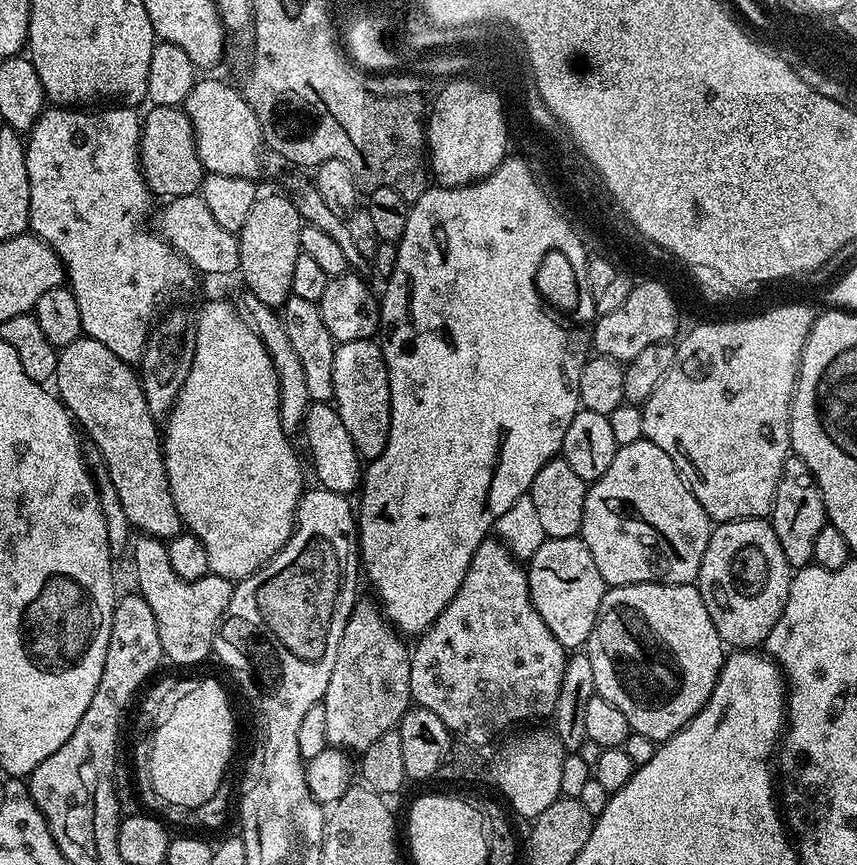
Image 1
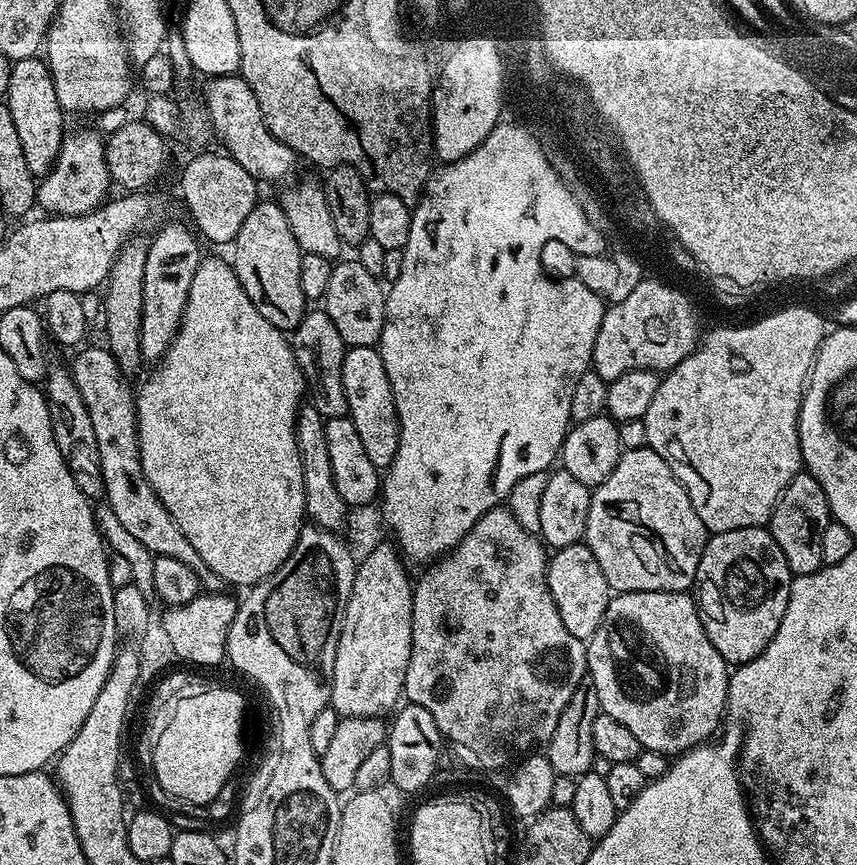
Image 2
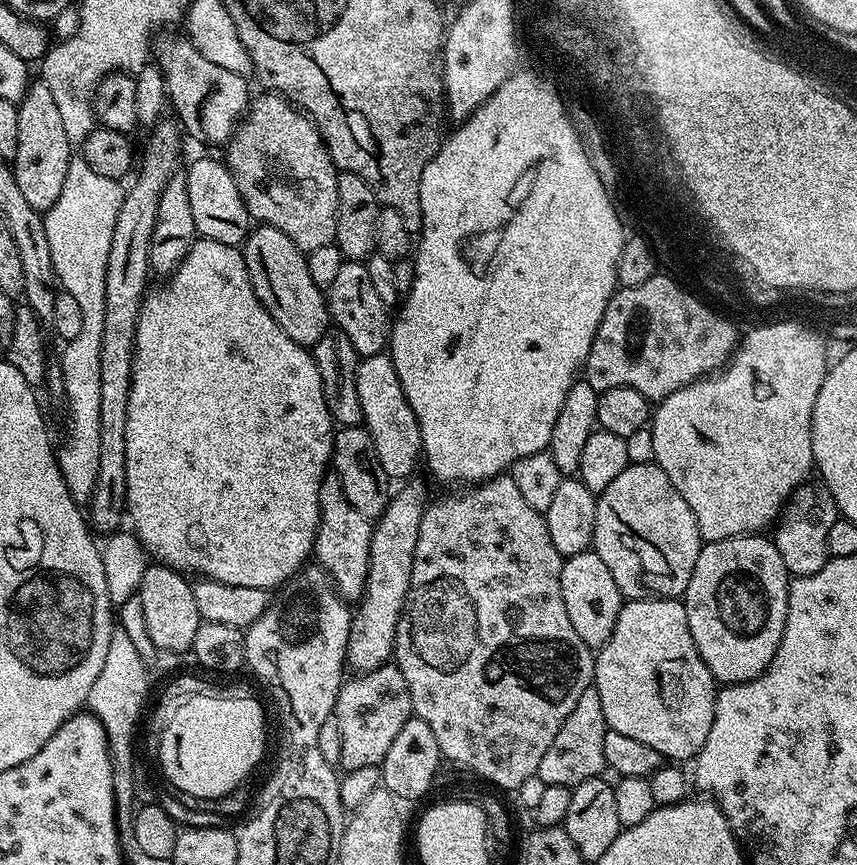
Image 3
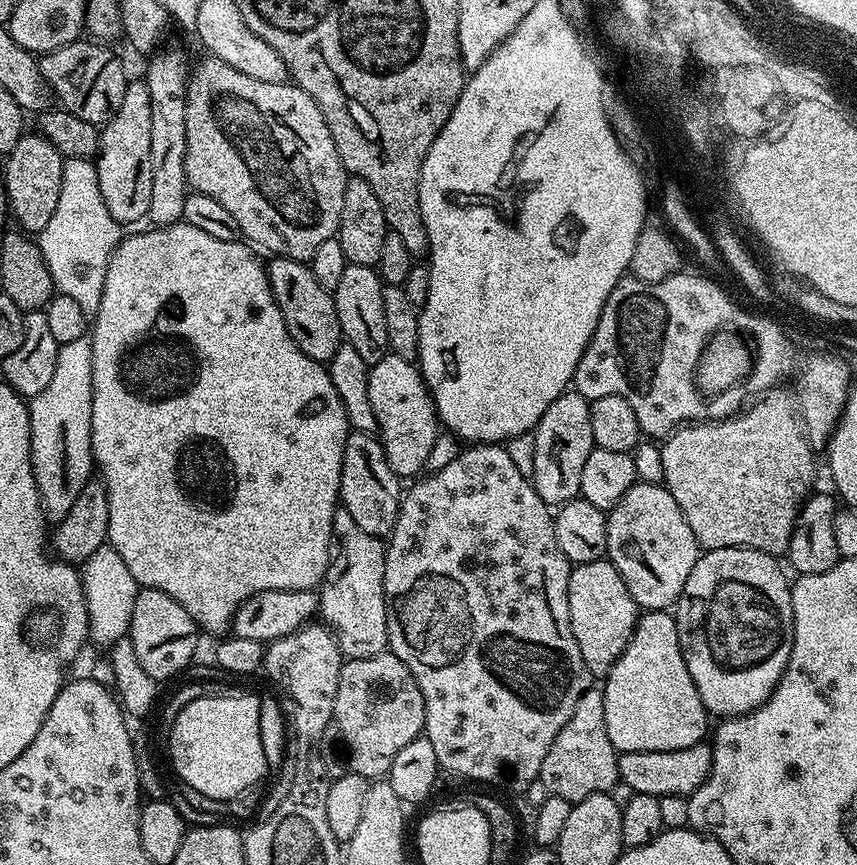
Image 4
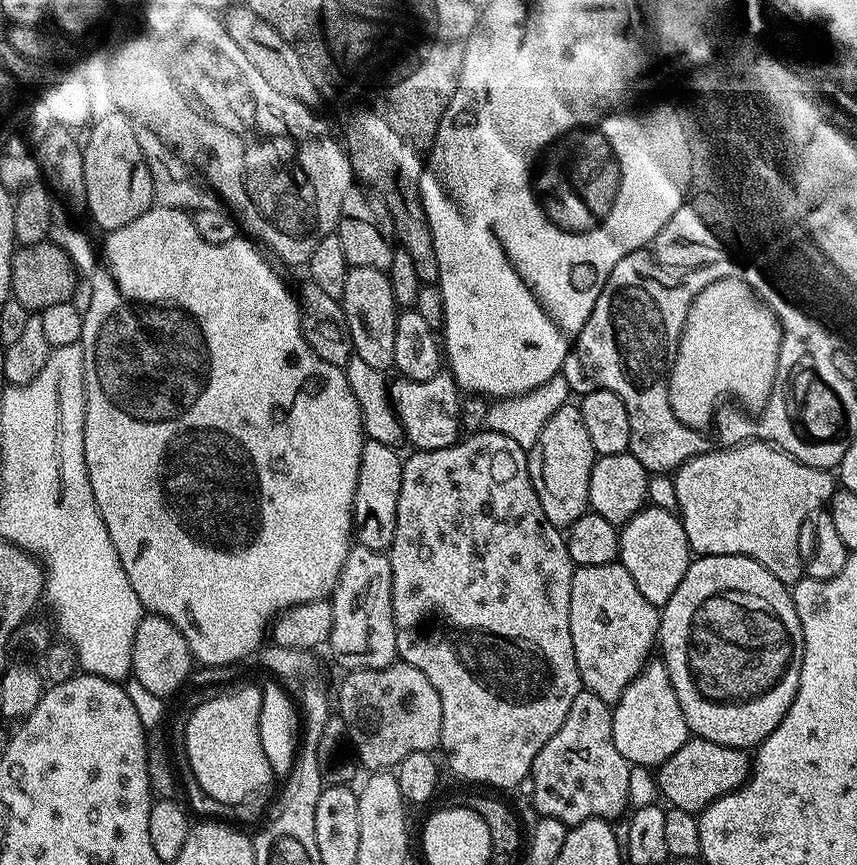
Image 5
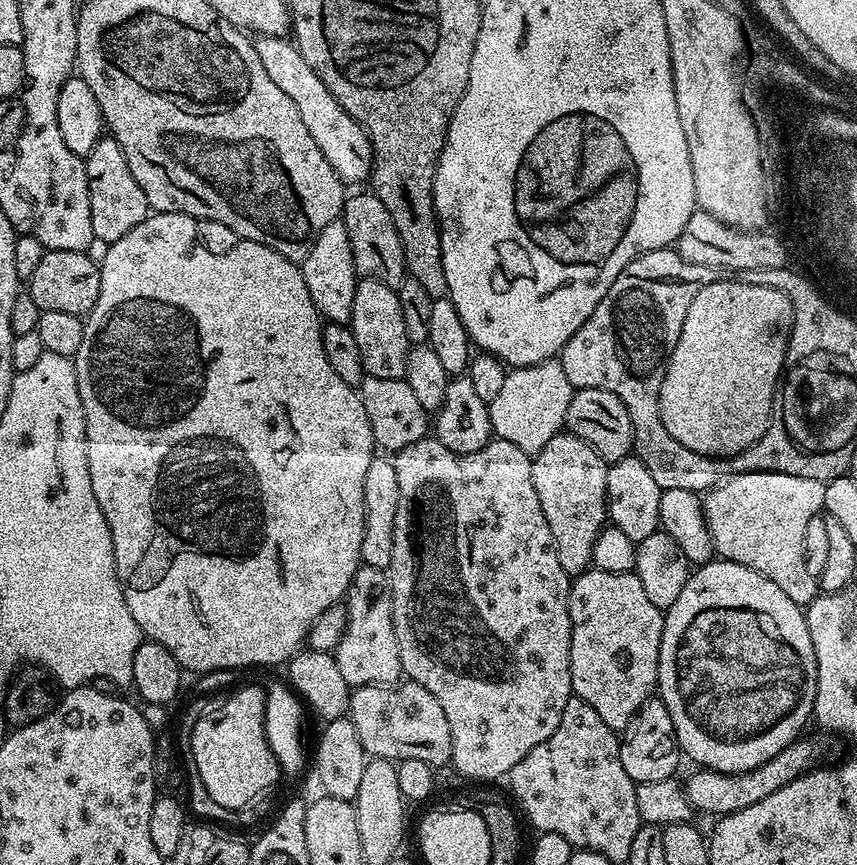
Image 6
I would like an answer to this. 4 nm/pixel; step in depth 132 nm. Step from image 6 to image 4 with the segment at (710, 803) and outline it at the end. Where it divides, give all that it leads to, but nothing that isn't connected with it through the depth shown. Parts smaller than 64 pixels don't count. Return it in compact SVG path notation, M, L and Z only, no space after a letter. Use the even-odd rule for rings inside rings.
M701 742L694 746L686 746L686 750L630 750L618 755L619 783L625 784L632 794L650 794L651 796L691 796L702 782L712 773L712 746L711 743Z

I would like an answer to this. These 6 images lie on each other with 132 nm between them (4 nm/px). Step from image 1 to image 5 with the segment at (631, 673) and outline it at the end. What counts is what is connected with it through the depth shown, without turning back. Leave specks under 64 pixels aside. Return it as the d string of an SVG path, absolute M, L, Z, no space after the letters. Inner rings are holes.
M649 659L643 670L632 679L630 686L626 686L626 690L620 695L612 710L612 733L614 734L614 746L618 746L618 754L622 754L622 758L626 758L631 765L643 765L651 770L662 762L666 762L666 758L670 758L670 754L678 754L678 750L682 750L682 746L690 739L686 714L682 714L682 706L678 706L678 694L674 694L674 682L670 682L670 674L666 670L663 659Z

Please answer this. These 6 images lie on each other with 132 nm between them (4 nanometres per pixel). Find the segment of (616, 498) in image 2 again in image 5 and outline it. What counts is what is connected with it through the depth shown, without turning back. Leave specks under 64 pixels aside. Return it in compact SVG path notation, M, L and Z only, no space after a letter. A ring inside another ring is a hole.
M646 506L622 525L619 534L618 563L630 570L630 578L634 578L634 586L642 590L642 598L657 606L670 602L690 563L686 530L679 515L666 508Z

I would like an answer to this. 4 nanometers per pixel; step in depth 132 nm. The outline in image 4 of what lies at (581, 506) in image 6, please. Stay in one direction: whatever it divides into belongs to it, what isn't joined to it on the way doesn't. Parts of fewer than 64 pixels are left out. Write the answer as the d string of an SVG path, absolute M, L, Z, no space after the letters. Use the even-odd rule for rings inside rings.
M564 392L550 406L534 429L534 470L530 477L534 490L549 506L559 506L577 499L582 486L582 466L590 458L594 442L594 430L590 430L590 410L588 397L580 392Z

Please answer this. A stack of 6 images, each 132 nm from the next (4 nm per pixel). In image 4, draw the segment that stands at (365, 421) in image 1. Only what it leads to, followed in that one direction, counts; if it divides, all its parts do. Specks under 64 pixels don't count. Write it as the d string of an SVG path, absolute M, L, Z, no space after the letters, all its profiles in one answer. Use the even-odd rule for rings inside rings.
M383 356L368 369L368 389L376 432L384 448L386 462L390 462L390 470L401 478L415 477L423 469L426 458L430 458L434 438L438 438L442 431L440 417L436 415L436 407L419 367L401 356Z

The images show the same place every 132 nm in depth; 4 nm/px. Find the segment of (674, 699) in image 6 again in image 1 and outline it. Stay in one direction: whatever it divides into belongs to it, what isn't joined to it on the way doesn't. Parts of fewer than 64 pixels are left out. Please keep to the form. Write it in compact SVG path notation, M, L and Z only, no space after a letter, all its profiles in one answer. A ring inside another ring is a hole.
M767 519L725 520L713 527L706 554L702 554L698 587L702 602L706 602L710 622L714 622L714 630L718 630L720 639L729 649L756 650L767 641L770 630L774 630L778 618L782 618L793 575L794 570L786 562L786 554L782 554L782 546L778 546L778 534L774 534Z

